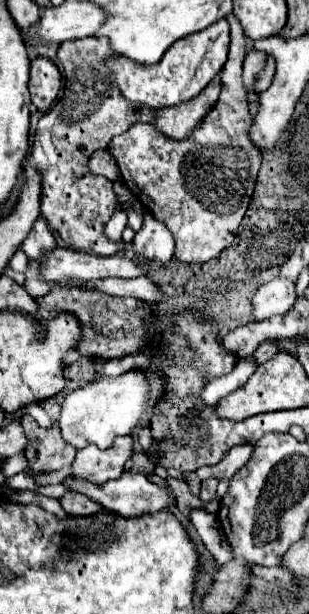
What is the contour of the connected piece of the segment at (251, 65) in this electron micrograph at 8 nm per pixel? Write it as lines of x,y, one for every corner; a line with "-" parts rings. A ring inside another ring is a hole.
249,50
247,52
245,62
243,62
243,80
245,80
247,90
251,90
253,78
255,78
255,74
259,74
265,68
265,62
267,62
265,52
259,52
259,50

